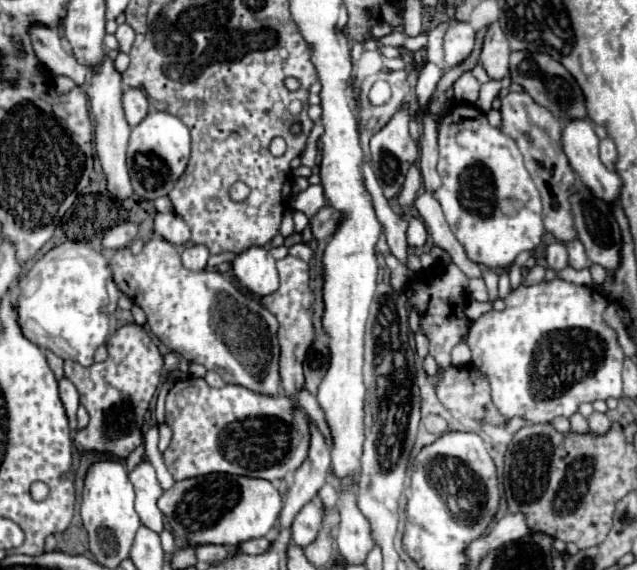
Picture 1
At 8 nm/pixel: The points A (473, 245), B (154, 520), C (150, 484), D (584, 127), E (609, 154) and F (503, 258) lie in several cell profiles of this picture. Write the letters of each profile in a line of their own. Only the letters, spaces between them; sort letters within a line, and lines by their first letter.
A F
B C
D
E

